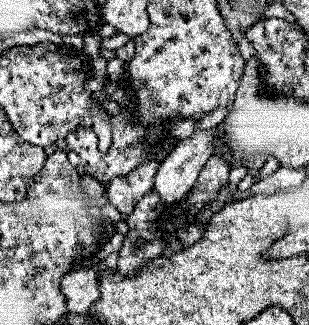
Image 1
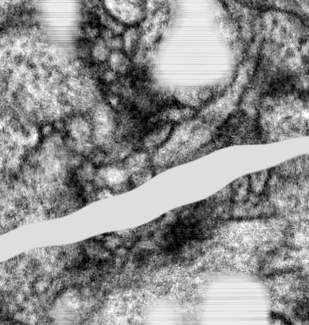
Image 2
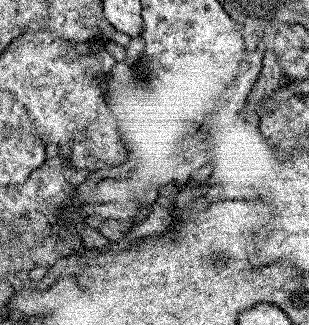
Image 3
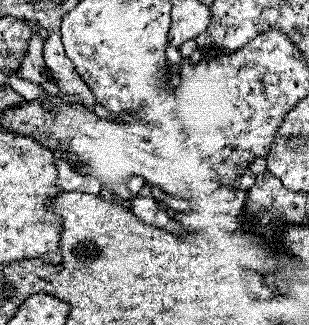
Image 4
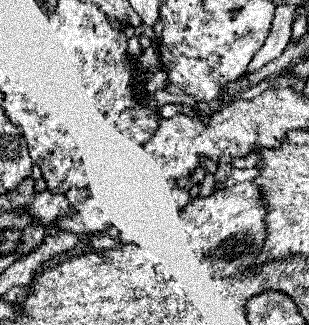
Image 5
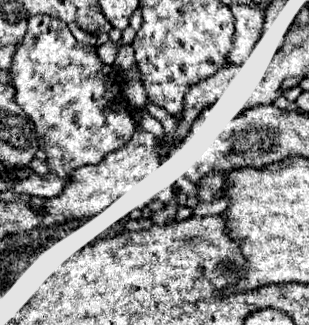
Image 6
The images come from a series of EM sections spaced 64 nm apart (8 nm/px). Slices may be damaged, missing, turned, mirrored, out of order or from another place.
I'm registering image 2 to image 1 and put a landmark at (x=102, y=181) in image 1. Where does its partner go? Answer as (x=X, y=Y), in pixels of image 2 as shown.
(x=99, y=167)

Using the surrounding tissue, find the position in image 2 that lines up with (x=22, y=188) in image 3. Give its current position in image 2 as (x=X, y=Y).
(x=18, y=172)

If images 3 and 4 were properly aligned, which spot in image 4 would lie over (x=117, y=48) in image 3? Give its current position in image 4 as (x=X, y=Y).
(x=194, y=56)

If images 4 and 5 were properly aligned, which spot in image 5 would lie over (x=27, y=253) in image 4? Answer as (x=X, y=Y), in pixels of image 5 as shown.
(x=302, y=243)

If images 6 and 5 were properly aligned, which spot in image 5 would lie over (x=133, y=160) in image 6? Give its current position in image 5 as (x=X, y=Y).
(x=163, y=147)

